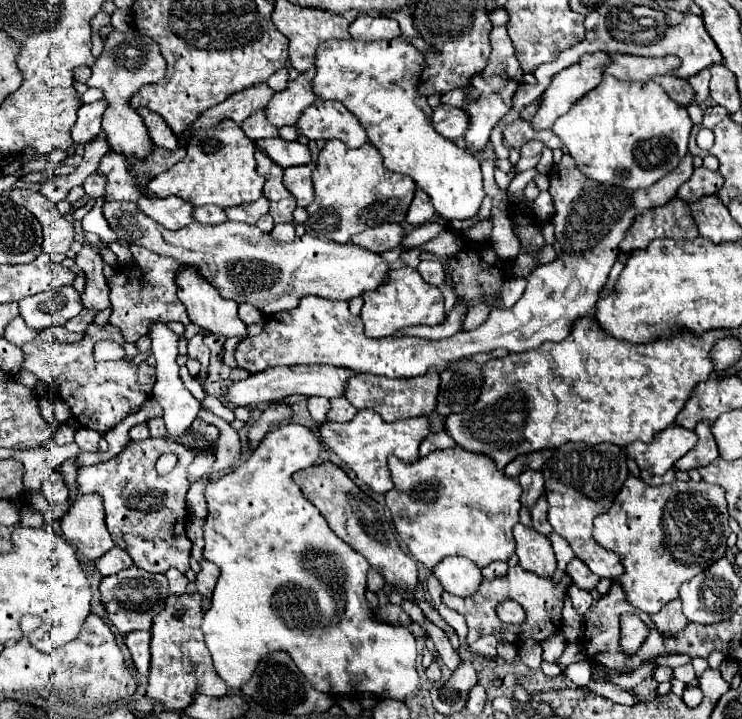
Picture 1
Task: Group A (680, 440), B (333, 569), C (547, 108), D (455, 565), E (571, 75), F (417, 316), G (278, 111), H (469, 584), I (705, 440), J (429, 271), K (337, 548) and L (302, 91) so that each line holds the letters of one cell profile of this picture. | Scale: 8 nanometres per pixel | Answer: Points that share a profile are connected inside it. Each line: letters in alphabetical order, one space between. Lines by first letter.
A
B K
C E
D H
F
G L
I
J

